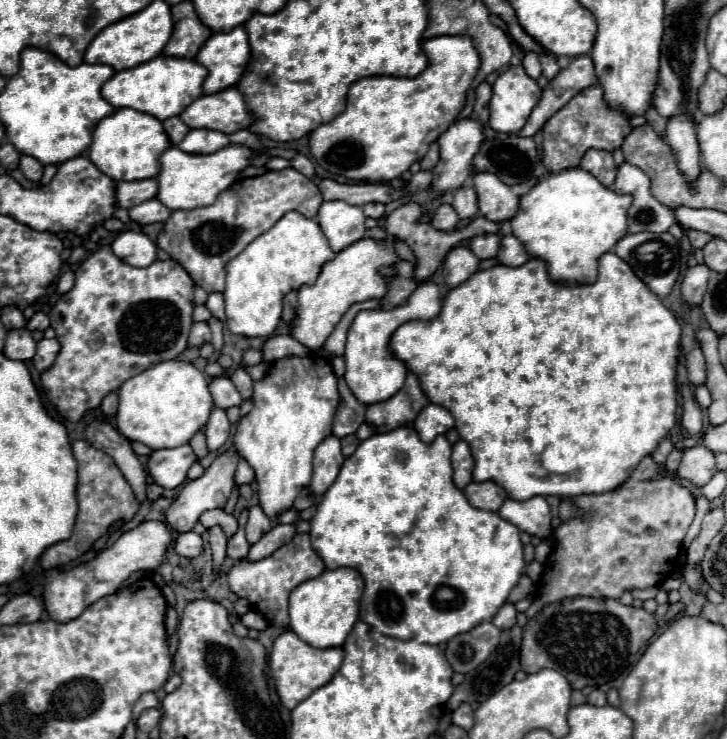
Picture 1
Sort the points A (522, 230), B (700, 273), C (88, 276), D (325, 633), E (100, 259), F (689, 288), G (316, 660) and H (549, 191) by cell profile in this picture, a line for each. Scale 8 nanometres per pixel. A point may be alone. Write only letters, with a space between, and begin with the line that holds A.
A H
B F
C E
D
G

